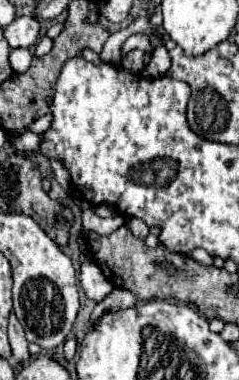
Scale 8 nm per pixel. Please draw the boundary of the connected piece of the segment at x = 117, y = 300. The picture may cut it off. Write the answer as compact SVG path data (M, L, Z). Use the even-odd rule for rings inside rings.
M115 288L115 290L107 296L107 300L103 300L103 302L99 302L99 304L95 306L95 310L93 310L93 314L91 314L91 326L89 326L89 328L93 328L93 326L97 324L99 316L103 316L103 312L115 310L115 308L129 308L129 306L135 306L135 302L137 302L137 298L135 298L133 292L123 290L123 288Z

